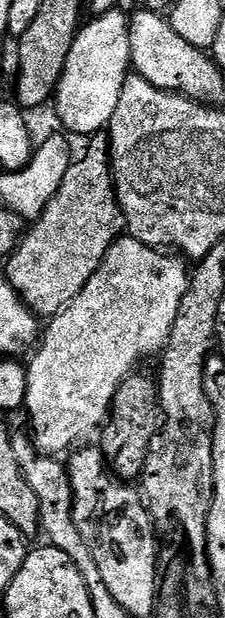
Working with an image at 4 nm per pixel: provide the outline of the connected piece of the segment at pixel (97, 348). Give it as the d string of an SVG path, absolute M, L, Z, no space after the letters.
M120 237L116 240L97 273L89 277L85 289L81 289L75 300L48 322L51 323L48 327L46 324L41 342L30 356L31 363L26 364L25 411L31 414L30 430L36 444L52 443L55 447L74 448L83 441L78 439L85 438L90 431L98 432L108 422L111 402L119 386L138 368L135 366L142 359L158 356L167 347L173 321L177 321L177 309L181 309L181 297L187 292L189 267L186 265L182 258L136 239Z

